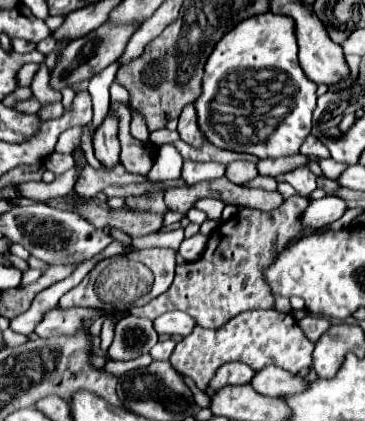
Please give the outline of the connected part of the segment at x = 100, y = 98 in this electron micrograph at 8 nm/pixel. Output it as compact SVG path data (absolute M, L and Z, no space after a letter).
M111 63L109 67L105 67L101 73L97 73L91 81L89 81L89 93L91 93L91 99L93 99L93 121L89 123L89 127L91 127L91 133L93 133L93 129L103 121L103 117L107 115L107 111L109 111L109 87L111 87L111 83L115 81L113 77L115 77L115 71L117 71L117 67L119 65L115 65L115 63Z

